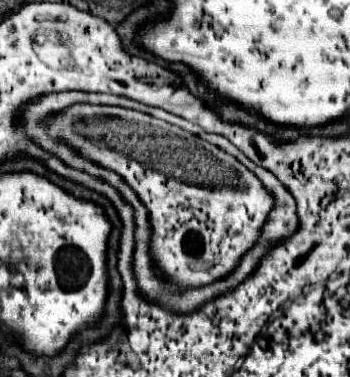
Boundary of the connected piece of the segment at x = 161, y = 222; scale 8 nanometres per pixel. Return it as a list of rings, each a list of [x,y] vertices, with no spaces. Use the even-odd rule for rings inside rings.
[[[77,103],[49,115],[45,129],[51,137],[55,137],[55,141],[67,143],[87,161],[93,161],[99,167],[123,177],[125,183],[137,193],[149,211],[151,261],[169,283],[177,285],[177,289],[197,289],[231,275],[237,269],[241,257],[257,243],[263,225],[275,207],[275,197],[265,189],[263,181],[235,157],[229,157],[229,153],[217,149],[197,135],[147,113],[125,107]],[[191,209],[203,213],[205,221],[199,221]]]

